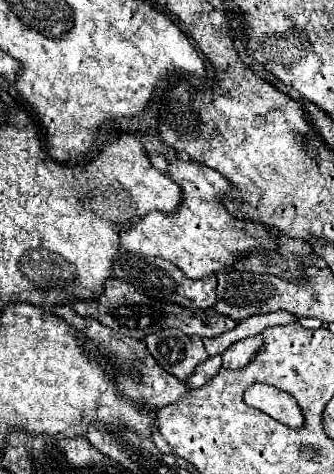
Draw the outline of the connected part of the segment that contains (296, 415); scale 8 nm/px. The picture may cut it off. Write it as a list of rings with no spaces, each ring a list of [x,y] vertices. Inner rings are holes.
[[[255,383],[246,389],[244,401],[250,407],[256,407],[276,421],[284,423],[290,429],[298,429],[304,425],[304,415],[294,397],[264,383]]]

